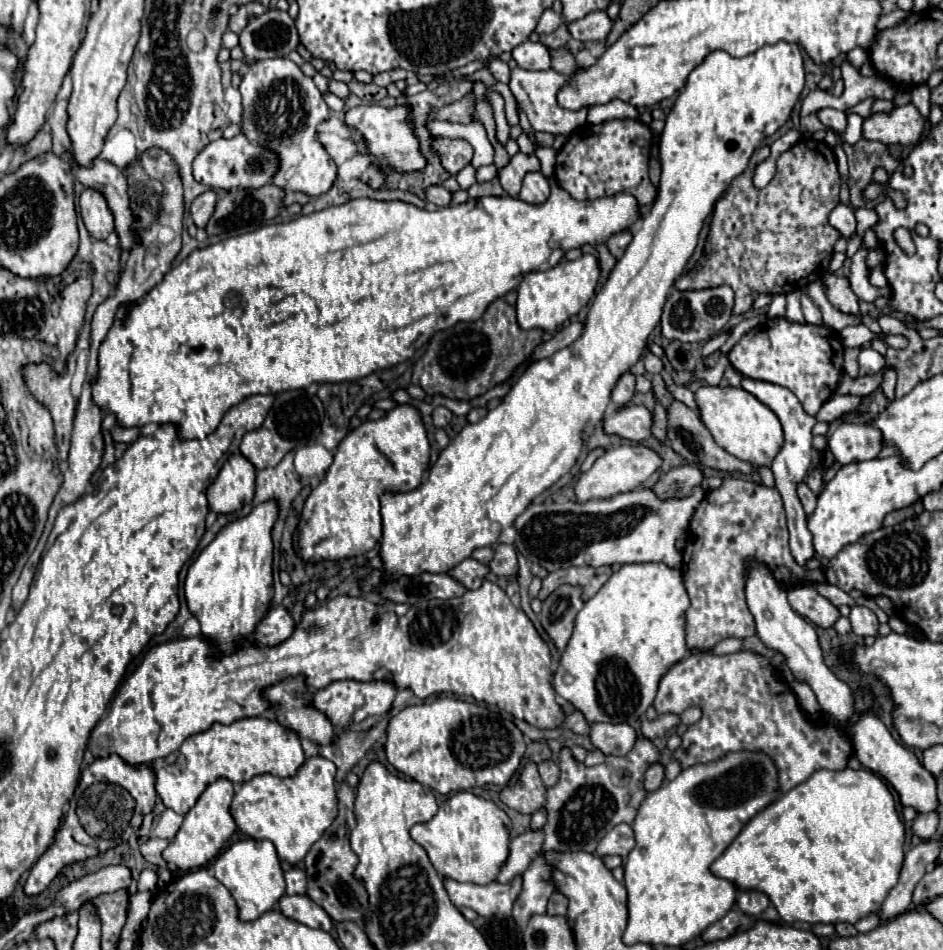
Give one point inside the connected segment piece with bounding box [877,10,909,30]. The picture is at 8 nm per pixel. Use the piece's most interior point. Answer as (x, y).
(889, 20)

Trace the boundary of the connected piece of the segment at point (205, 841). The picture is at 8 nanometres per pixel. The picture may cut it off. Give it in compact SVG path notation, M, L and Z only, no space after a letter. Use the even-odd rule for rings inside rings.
M219 778L213 784L209 784L205 788L205 792L199 796L197 804L185 814L185 822L179 828L175 840L165 848L163 858L169 864L173 862L181 870L193 870L193 868L209 864L217 856L217 852L227 844L227 840L231 838L231 834L237 828L237 824L229 812L233 794L235 794L233 782L227 778Z

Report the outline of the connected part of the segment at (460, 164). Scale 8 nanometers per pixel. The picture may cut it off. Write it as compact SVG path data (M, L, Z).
M431 138L431 150L441 156L441 166L449 174L457 174L461 168L465 168L473 158L473 148L463 138Z

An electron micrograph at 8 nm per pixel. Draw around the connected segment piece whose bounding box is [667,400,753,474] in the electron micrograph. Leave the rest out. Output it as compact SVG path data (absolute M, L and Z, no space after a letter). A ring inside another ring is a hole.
M673 400L673 404L667 408L667 438L671 442L671 448L681 454L689 464L695 466L703 466L703 468L717 468L717 470L727 470L727 472L743 472L743 474L751 474L753 466L749 462L743 462L735 456L731 456L729 452L725 452L723 448L719 448L713 440L713 436L707 432L707 428L703 426L703 422L699 420L699 414L691 408L687 408L683 402Z

